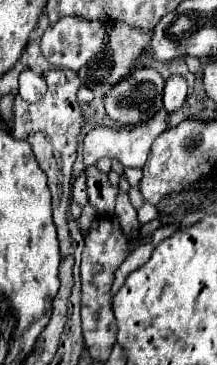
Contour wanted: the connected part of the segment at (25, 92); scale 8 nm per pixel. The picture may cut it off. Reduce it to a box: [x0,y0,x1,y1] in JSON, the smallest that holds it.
[19,69,47,103]

